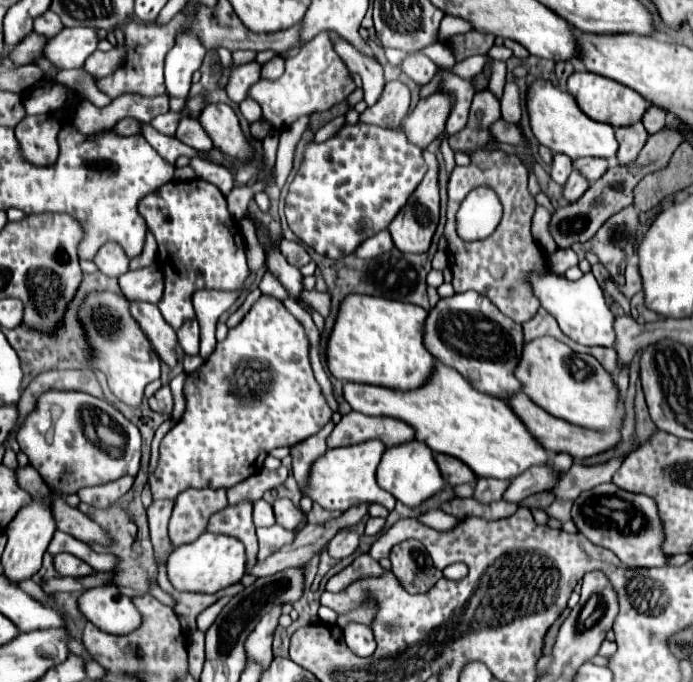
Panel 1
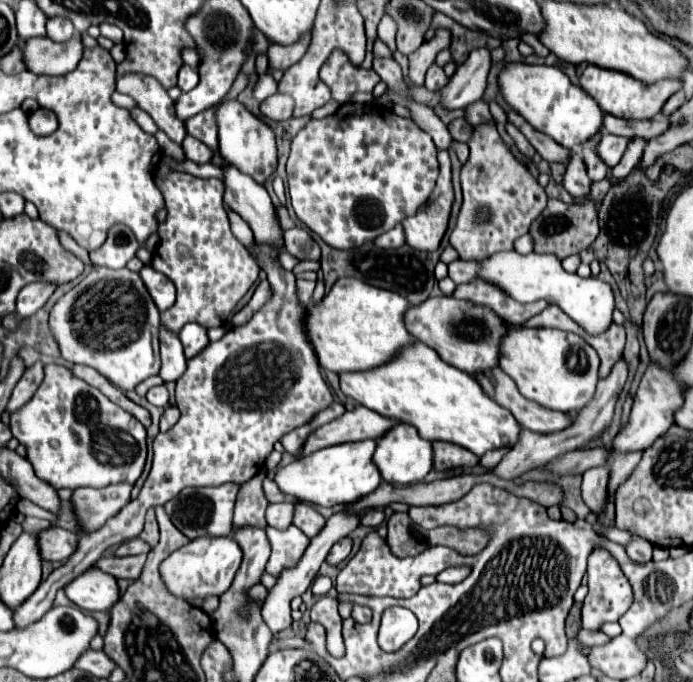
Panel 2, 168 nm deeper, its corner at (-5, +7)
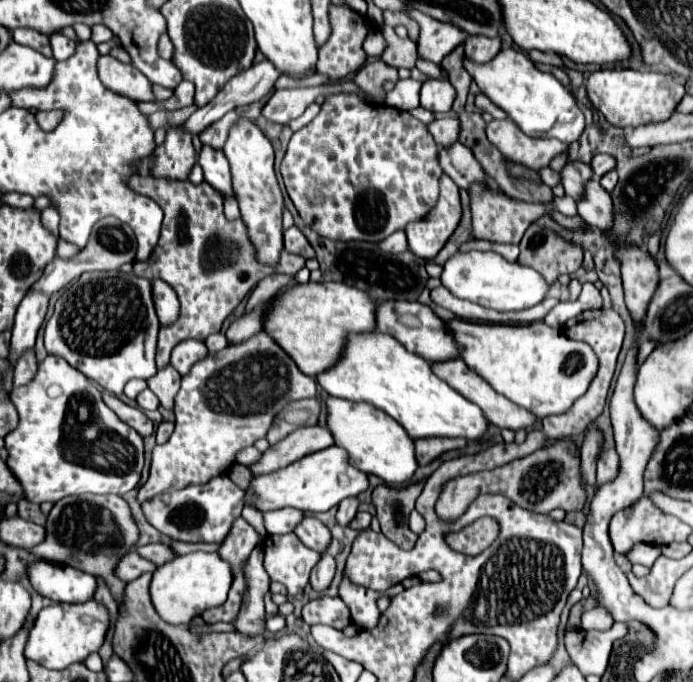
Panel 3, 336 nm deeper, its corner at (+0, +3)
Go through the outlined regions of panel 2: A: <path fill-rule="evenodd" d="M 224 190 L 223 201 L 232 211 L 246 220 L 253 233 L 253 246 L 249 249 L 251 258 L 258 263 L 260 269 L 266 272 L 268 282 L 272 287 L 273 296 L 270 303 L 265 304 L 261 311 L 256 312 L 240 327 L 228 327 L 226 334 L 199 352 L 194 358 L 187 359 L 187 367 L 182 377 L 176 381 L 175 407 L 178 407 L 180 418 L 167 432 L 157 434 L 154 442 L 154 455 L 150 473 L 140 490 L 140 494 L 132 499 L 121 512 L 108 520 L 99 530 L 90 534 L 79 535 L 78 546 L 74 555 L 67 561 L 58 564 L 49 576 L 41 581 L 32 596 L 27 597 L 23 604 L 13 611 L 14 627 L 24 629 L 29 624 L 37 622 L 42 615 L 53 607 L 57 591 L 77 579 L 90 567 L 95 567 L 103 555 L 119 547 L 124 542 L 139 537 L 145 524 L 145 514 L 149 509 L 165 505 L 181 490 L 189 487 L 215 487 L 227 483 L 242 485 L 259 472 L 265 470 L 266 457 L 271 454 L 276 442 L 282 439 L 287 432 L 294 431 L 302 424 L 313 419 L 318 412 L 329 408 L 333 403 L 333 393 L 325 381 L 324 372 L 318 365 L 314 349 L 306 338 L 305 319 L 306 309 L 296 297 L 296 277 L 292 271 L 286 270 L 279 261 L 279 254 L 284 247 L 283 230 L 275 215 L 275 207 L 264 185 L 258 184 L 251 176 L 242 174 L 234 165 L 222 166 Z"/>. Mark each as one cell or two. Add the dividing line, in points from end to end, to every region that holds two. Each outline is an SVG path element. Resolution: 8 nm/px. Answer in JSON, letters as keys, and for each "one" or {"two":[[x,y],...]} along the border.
{"A":{"two":[[254,240],[274,245],[280,250]]}}

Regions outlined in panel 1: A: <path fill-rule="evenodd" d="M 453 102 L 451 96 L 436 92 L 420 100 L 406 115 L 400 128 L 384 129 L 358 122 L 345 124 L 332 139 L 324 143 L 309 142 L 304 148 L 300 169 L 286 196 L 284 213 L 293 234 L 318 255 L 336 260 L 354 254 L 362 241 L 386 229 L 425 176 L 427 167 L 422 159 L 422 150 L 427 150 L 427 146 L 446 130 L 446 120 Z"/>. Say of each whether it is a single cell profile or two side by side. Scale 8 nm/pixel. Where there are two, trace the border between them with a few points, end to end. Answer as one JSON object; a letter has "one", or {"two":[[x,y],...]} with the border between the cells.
{"A":{"two":[[400,127],[405,137],[421,150]]}}

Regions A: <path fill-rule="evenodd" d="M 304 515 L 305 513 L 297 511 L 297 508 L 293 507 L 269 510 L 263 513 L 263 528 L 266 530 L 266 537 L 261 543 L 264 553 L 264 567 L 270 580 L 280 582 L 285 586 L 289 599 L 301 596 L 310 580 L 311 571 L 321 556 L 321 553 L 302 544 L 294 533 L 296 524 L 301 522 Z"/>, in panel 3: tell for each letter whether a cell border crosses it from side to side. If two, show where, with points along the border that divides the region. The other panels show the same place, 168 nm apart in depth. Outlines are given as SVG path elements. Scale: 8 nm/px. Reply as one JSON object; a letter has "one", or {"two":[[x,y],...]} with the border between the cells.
{"A":{"two":[[293,532],[279,534],[266,535]]}}

